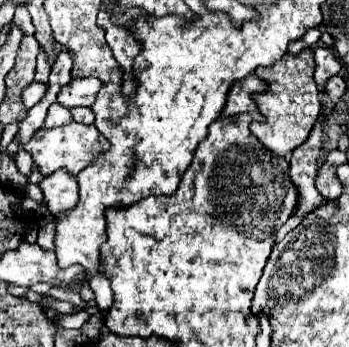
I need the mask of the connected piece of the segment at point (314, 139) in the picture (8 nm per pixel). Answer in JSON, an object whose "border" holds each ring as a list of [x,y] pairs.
{"border":[[[320,118],[310,134],[310,138],[292,152],[290,158],[290,180],[298,192],[298,204],[292,212],[294,218],[304,218],[316,206],[324,202],[324,196],[316,190],[316,176],[320,170],[320,152],[322,152],[322,126],[324,120]]]}

